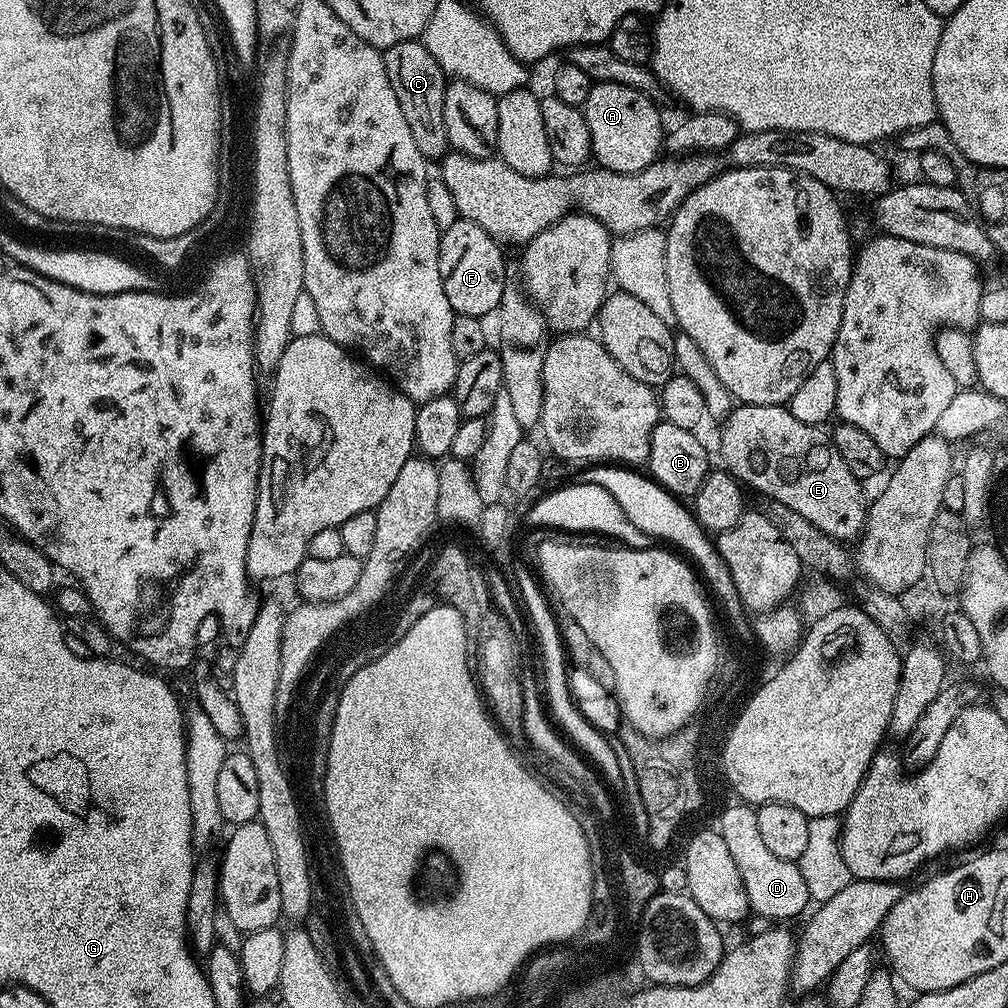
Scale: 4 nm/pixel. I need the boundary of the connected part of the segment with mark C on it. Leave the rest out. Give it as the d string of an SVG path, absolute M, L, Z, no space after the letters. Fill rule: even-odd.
M419 39L398 42L397 45L383 49L382 55L390 86L394 86L398 106L402 106L402 114L406 114L406 122L410 125L410 132L414 134L414 142L418 142L418 150L422 150L429 161L439 161L450 148L446 118L442 118L446 87L444 72Z

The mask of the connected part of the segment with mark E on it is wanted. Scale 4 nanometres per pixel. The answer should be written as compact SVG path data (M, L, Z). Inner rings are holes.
M740 404L733 407L720 432L720 452L724 455L727 471L749 489L757 488L760 496L769 496L802 514L832 539L839 542L859 541L868 521L869 497L864 497L865 485L842 462L842 454L832 445L832 437L823 427L794 418L791 407L783 404Z

